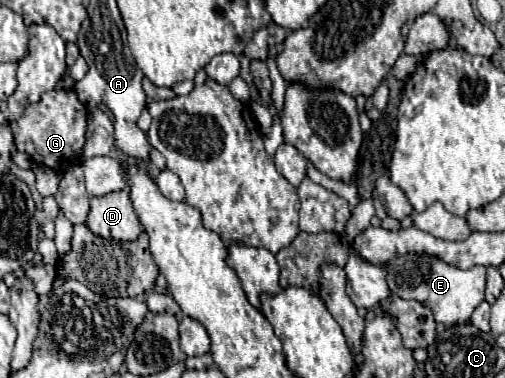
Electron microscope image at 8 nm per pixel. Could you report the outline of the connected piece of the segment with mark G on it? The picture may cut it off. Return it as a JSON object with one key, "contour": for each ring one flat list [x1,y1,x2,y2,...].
{"contour":[[51,90,41,96,39,102,25,108,17,120,17,146,29,154,35,164,47,166,57,174,65,168,75,166,83,160,81,152,85,146,87,132,87,108,79,102,73,90]]}

